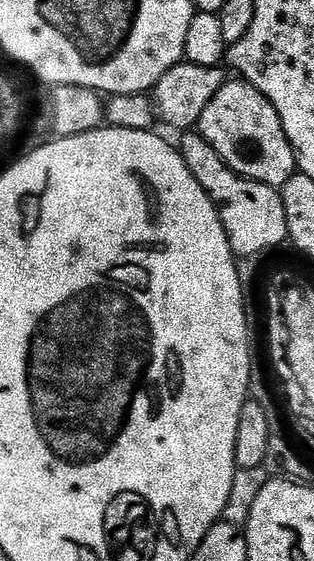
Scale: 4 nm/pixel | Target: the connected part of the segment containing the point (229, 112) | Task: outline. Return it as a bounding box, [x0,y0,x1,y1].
[198,78,298,190]

